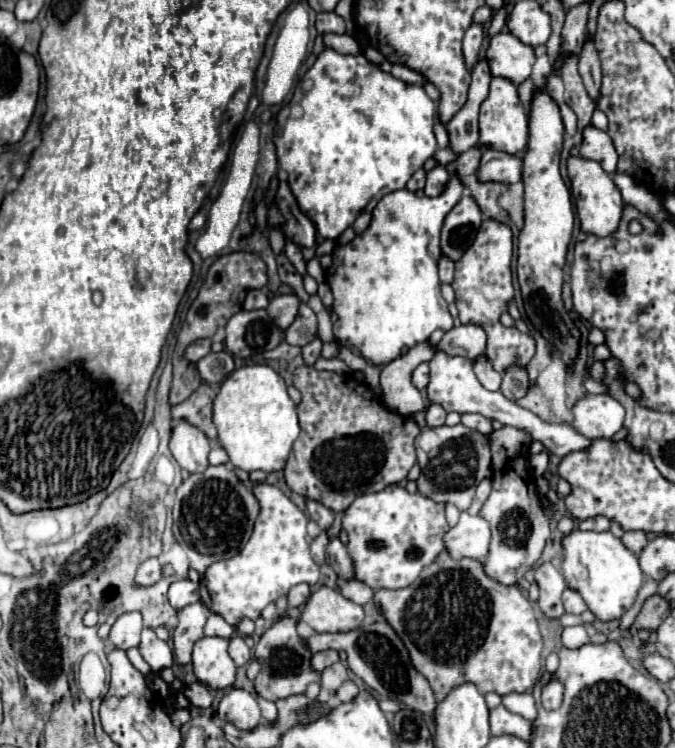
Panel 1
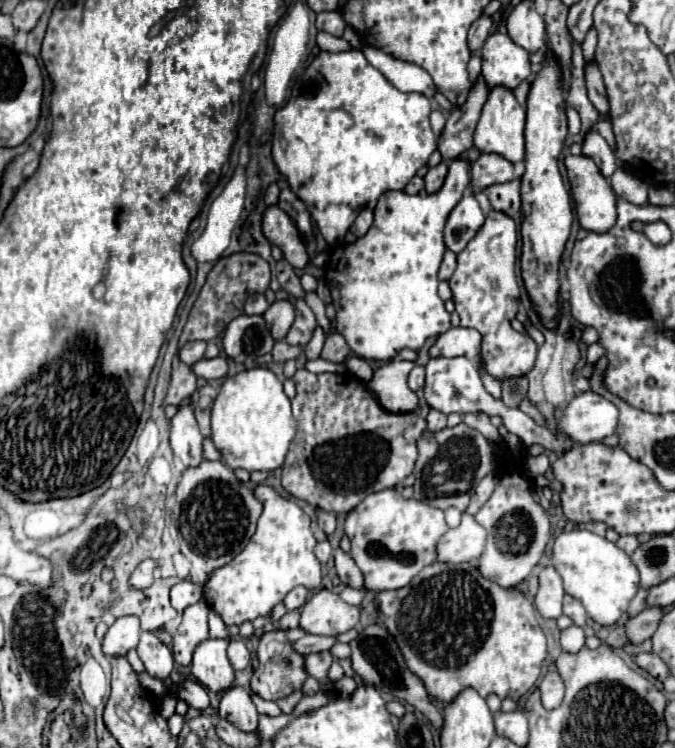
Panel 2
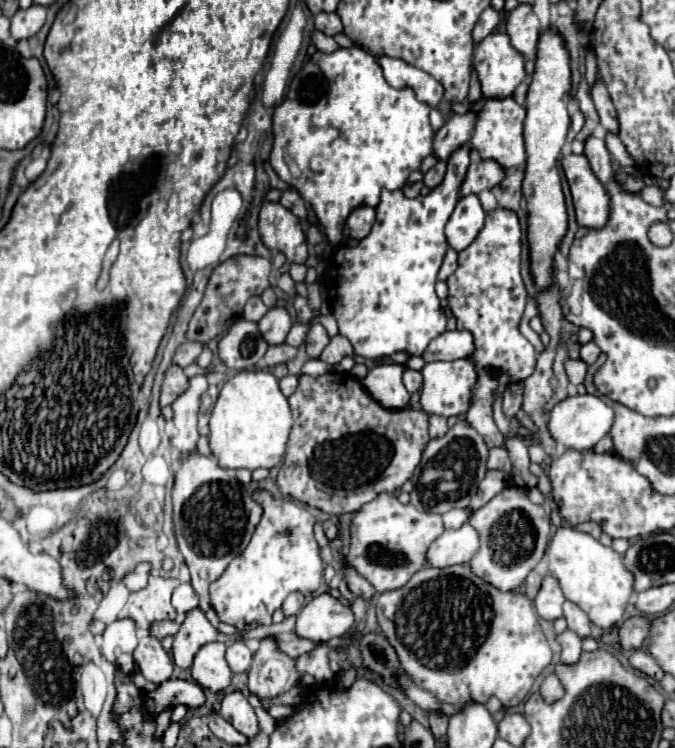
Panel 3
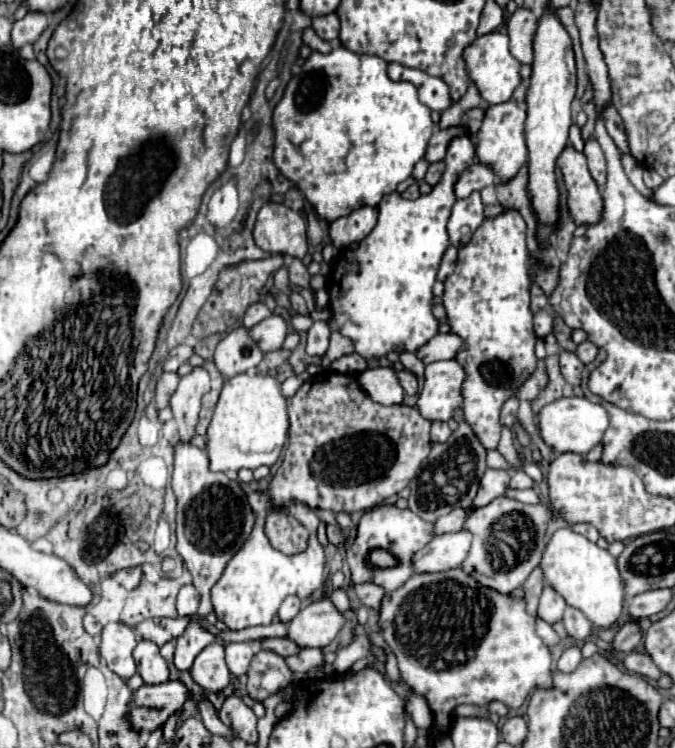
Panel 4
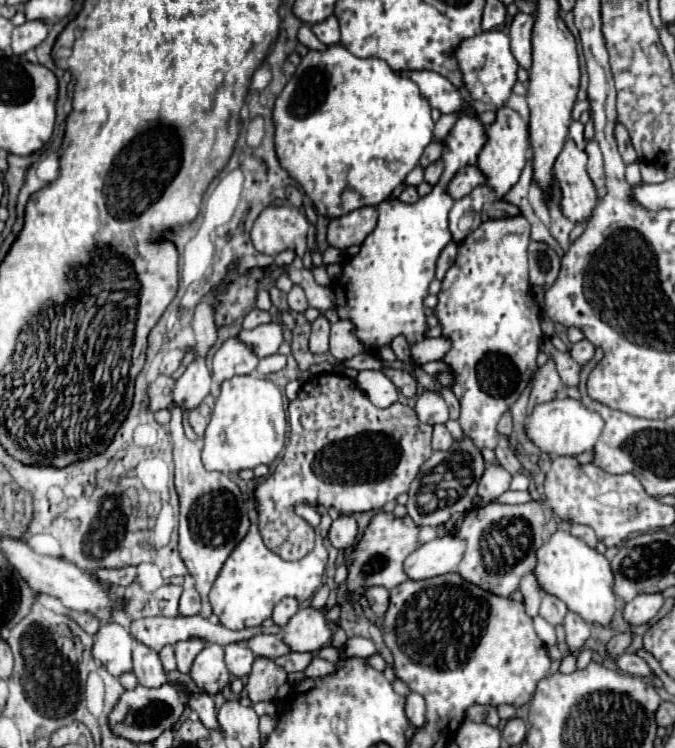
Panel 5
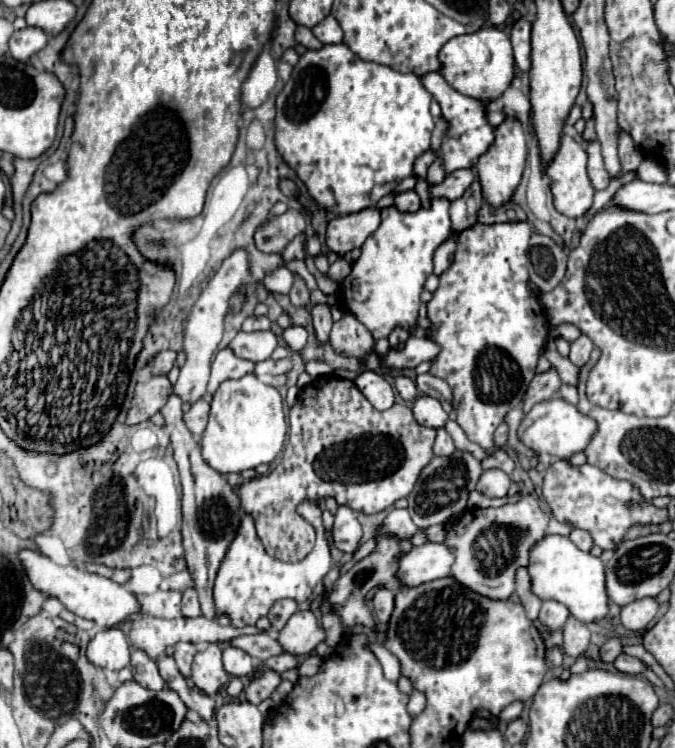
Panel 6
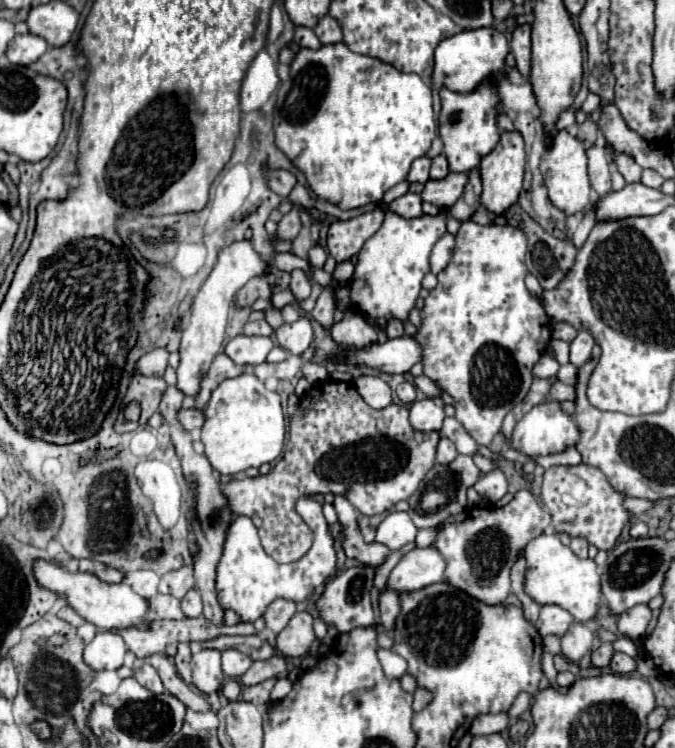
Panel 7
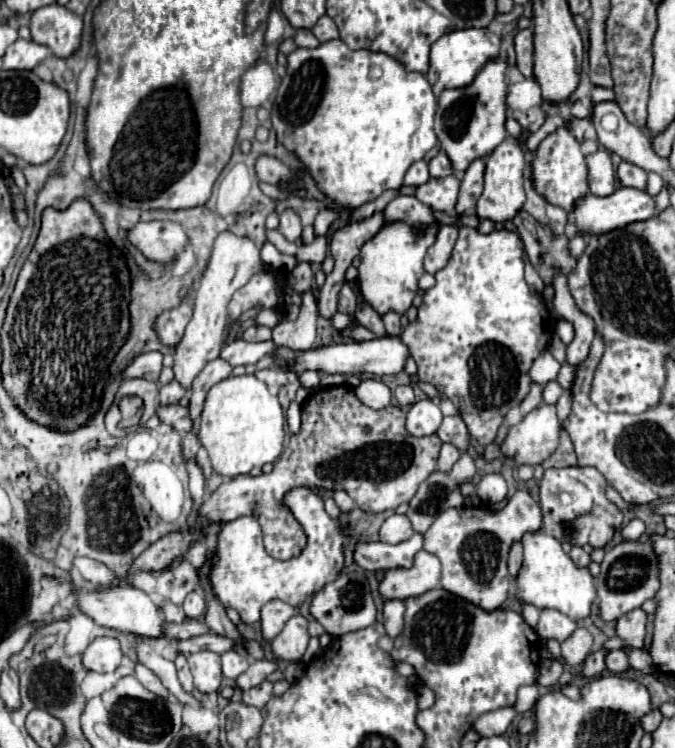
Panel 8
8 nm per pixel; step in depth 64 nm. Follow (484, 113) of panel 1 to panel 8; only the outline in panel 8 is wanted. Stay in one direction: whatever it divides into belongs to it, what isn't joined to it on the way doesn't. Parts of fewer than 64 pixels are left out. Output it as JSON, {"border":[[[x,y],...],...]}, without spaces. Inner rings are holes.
{"border":[[[506,138],[488,158],[486,158],[486,170],[484,170],[484,192],[478,198],[476,214],[480,220],[494,220],[494,222],[506,222],[516,216],[516,212],[522,208],[526,196],[522,188],[522,174],[524,174],[524,150],[520,146],[518,138]]]}

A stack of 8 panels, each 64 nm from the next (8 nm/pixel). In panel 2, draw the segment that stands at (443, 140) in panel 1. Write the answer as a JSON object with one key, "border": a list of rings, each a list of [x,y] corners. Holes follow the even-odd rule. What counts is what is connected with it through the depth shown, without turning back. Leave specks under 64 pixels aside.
{"border":[[[433,110],[430,114],[430,124],[437,138],[440,137],[446,123],[446,116],[441,110]]]}

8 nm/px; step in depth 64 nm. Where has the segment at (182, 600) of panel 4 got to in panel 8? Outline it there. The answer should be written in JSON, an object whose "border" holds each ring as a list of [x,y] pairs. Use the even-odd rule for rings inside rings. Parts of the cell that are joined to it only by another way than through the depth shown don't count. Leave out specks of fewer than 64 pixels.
{"border":[[[200,588],[192,590],[192,592],[186,596],[186,600],[184,600],[182,608],[184,608],[184,612],[186,612],[186,616],[188,616],[188,618],[200,618],[200,616],[204,614],[204,610],[206,610],[202,590],[200,590]]]}

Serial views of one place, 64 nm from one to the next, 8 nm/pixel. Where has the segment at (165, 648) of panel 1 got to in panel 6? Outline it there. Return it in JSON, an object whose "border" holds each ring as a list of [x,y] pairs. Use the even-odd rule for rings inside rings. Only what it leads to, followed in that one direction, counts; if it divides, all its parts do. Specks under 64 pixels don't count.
{"border":[[[134,648],[132,650],[132,664],[130,664],[132,672],[134,672],[134,680],[148,688],[148,690],[162,690],[164,688],[164,680],[158,672],[158,664],[154,662],[154,658],[150,658],[144,650]]]}

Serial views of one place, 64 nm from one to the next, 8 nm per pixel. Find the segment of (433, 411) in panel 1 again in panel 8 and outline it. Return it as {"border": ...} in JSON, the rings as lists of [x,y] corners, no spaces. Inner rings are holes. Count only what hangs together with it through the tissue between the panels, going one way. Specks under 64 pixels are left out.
{"border":[[[442,444],[440,456],[438,456],[438,470],[450,472],[452,464],[454,464],[458,458],[460,458],[460,452],[458,452],[456,446],[452,446],[452,444]]]}

